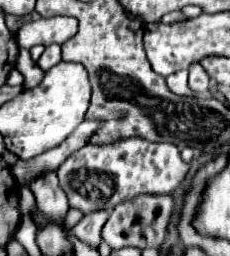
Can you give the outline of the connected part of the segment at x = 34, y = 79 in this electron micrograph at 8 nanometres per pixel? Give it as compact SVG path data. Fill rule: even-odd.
M20 50L20 56L18 56L18 62L16 62L16 70L24 76L24 90L30 90L34 86L38 86L44 78L44 72L38 68L38 64L30 58L30 52L28 50Z

